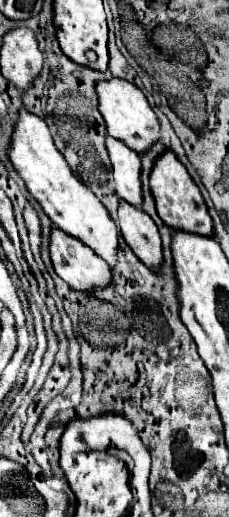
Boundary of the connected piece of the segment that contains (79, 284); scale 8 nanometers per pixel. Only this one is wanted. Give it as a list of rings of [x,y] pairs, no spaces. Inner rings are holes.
[[[54,228],[50,234],[50,256],[56,274],[78,292],[94,292],[112,282],[108,264],[86,244]]]

